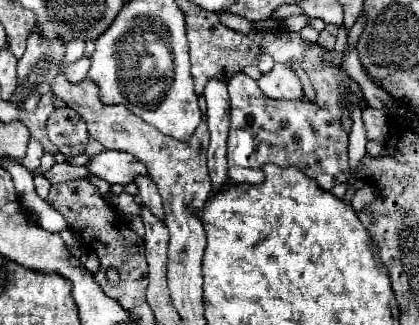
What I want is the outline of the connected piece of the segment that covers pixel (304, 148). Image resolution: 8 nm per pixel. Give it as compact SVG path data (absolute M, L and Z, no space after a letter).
M237 72L235 76L231 76L227 80L227 86L229 86L229 96L231 96L231 128L229 128L229 142L227 142L227 160L229 160L229 178L235 182L235 184L261 184L261 180L265 180L263 172L261 172L261 166L263 164L277 164L281 168L287 168L287 166L295 166L295 168L301 168L301 172L313 180L317 180L321 184L321 188L325 190L331 190L335 184L339 182L347 182L349 178L349 164L347 164L347 134L341 132L341 124L335 122L327 110L319 108L317 104L313 102L307 102L307 100L273 100L269 96L265 96L259 88L257 88L257 82L251 80L247 74L243 72Z

